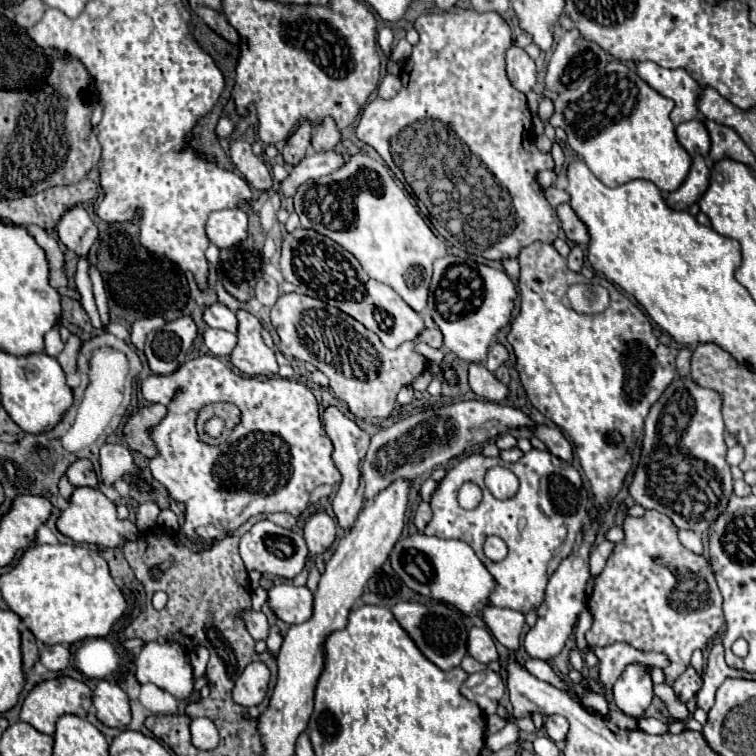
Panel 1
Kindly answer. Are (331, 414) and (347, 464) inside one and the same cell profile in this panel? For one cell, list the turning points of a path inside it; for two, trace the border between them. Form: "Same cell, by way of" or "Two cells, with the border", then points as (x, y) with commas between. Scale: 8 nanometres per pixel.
Same cell, by way of (345, 439)

